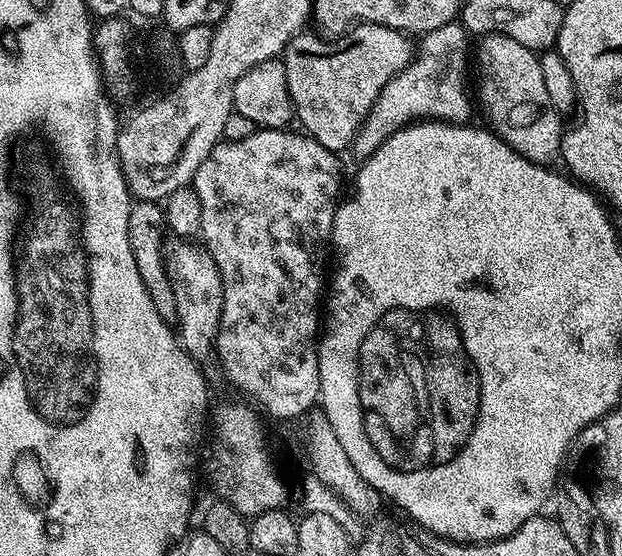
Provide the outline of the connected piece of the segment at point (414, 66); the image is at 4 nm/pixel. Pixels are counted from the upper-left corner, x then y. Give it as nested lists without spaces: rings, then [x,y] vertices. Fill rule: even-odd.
[[[457,20],[448,22],[443,28],[432,30],[420,39],[419,49],[409,67],[398,72],[385,85],[383,92],[375,100],[371,112],[365,117],[365,123],[361,125],[360,130],[354,136],[351,154],[354,154],[357,160],[369,158],[395,131],[402,130],[403,127],[414,122],[436,120],[465,124],[472,119],[469,117],[473,112],[475,113],[475,102],[472,97],[469,99],[469,94],[465,91],[465,73],[469,70],[469,64],[471,68],[471,44],[469,48],[469,41],[471,41],[469,31]]]

